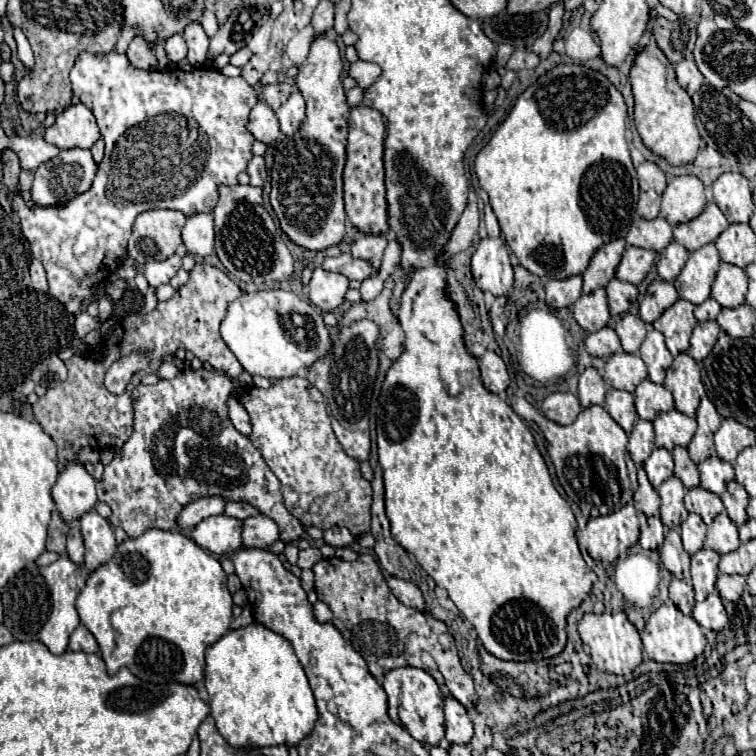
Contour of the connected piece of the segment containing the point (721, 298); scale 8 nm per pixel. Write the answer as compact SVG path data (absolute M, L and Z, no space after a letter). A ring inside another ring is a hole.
M720 264L716 280L712 284L712 298L724 308L736 308L744 302L748 290L748 276L734 264Z

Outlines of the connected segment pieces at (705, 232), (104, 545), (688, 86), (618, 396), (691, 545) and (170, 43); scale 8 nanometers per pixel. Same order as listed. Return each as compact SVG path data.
M710 200L700 216L696 216L690 222L678 224L674 228L674 240L684 244L688 252L702 248L708 242L714 242L724 230L728 228L726 216L720 212L720 208Z
M96 510L84 514L80 518L80 530L84 536L86 556L84 556L84 570L92 574L96 568L108 564L116 552L116 540L112 526L108 520L98 516Z
M684 58L680 64L676 64L676 78L678 78L678 84L680 84L688 94L694 94L694 92L704 84L704 76L702 76L702 72L696 68L694 58Z
M608 388L604 408L626 430L626 434L630 434L634 422L638 420L638 412L634 408L634 396L626 390Z
M690 514L680 524L680 536L682 536L682 542L684 542L684 550L688 554L696 554L702 548L704 536L706 536L704 520L700 520L700 516L696 516L696 514Z
M172 36L166 40L166 54L172 62L180 62L186 58L186 42L182 36Z

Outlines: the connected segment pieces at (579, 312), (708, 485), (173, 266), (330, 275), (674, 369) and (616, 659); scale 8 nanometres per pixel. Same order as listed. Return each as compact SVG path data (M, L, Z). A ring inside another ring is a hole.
M596 288L590 294L582 294L572 308L572 314L576 322L586 330L586 332L596 332L606 326L610 312L608 312L608 302L606 302L606 292L604 288Z
M710 456L704 462L700 462L698 470L700 470L700 486L718 496L724 492L726 484L734 478L732 464L718 456Z
M174 254L174 256L170 256L170 258L162 260L162 262L148 262L148 264L144 266L144 276L146 276L148 284L156 288L156 286L160 286L160 284L170 282L170 278L178 272L180 266L182 266L180 256Z
M316 268L308 284L308 290L312 304L316 304L322 312L334 312L344 304L344 296L348 292L348 280L340 274Z
M686 352L674 358L674 364L666 372L664 386L672 392L676 408L688 416L696 414L698 402L704 396L704 386L700 378L700 366Z
M602 612L602 614L584 614L578 624L578 634L588 648L594 664L602 672L610 674L628 674L642 662L642 640L638 630L628 620L624 612Z

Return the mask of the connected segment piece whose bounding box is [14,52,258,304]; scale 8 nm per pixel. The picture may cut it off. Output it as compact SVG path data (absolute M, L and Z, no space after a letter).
M82 52L70 72L70 82L72 82L72 90L74 94L82 100L82 104L96 116L96 122L98 122L98 128L102 132L102 138L106 142L106 156L104 160L100 162L98 166L98 172L96 172L96 178L92 182L92 188L88 192L84 192L84 196L76 196L76 200L70 200L66 206L60 206L60 208L28 208L20 196L20 192L14 196L14 212L18 214L20 222L22 222L22 234L28 238L30 242L30 250L36 258L42 260L44 268L46 268L46 274L48 274L48 292L60 300L62 304L68 302L70 298L88 298L92 294L92 286L102 282L104 278L108 278L116 268L118 268L118 258L122 254L126 254L126 244L128 244L128 238L130 238L130 228L134 226L134 220L138 214L146 212L146 210L154 210L154 208L168 208L168 210L180 210L184 212L186 216L190 214L196 214L196 212L212 212L212 208L216 206L216 200L218 200L218 186L220 184L236 184L236 176L240 172L246 170L246 164L248 160L252 158L252 144L254 144L254 136L248 132L246 124L248 124L248 114L252 112L252 108L256 106L258 102L258 96L254 92L254 88L242 78L226 78L224 74L220 74L220 70L216 68L196 68L194 72L182 72L178 68L174 70L164 70L164 72L158 72L158 70L150 70L150 72L144 72L144 70L136 70L130 66L126 54L116 54L116 52L110 52L108 56L92 56L88 52Z

